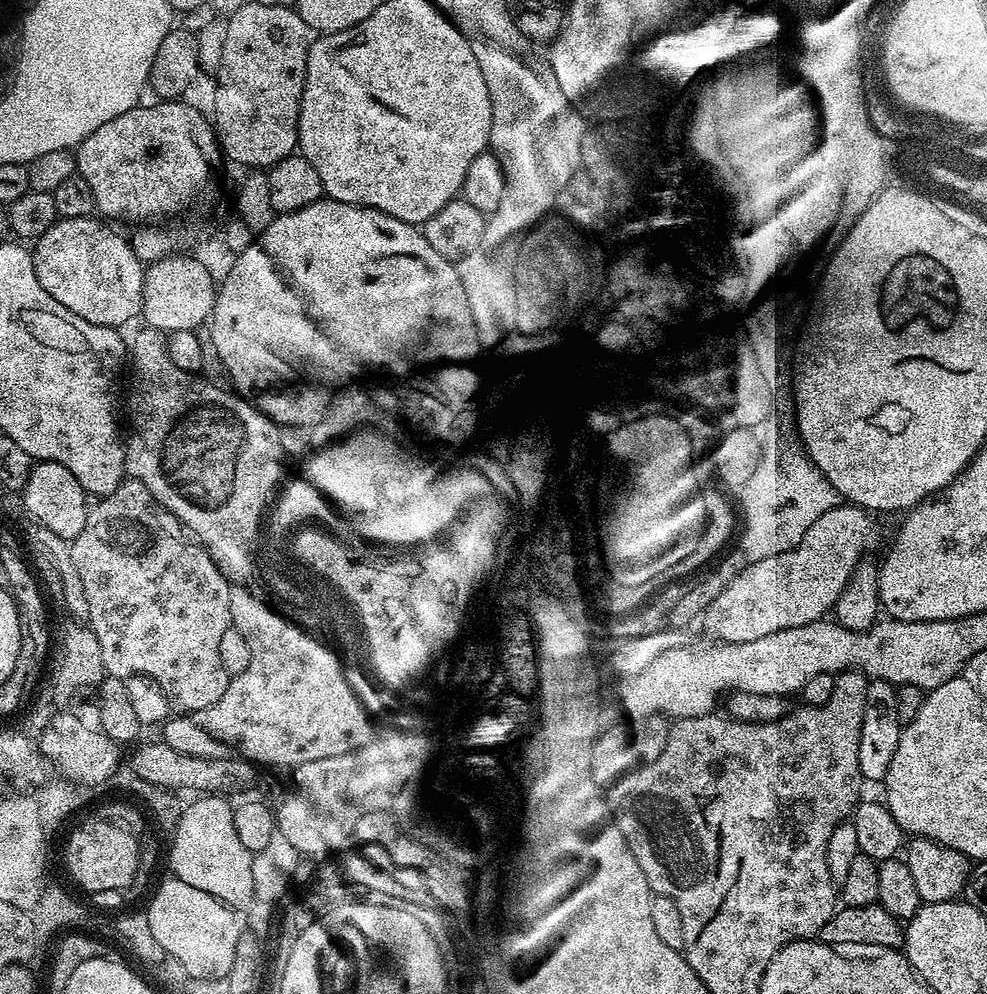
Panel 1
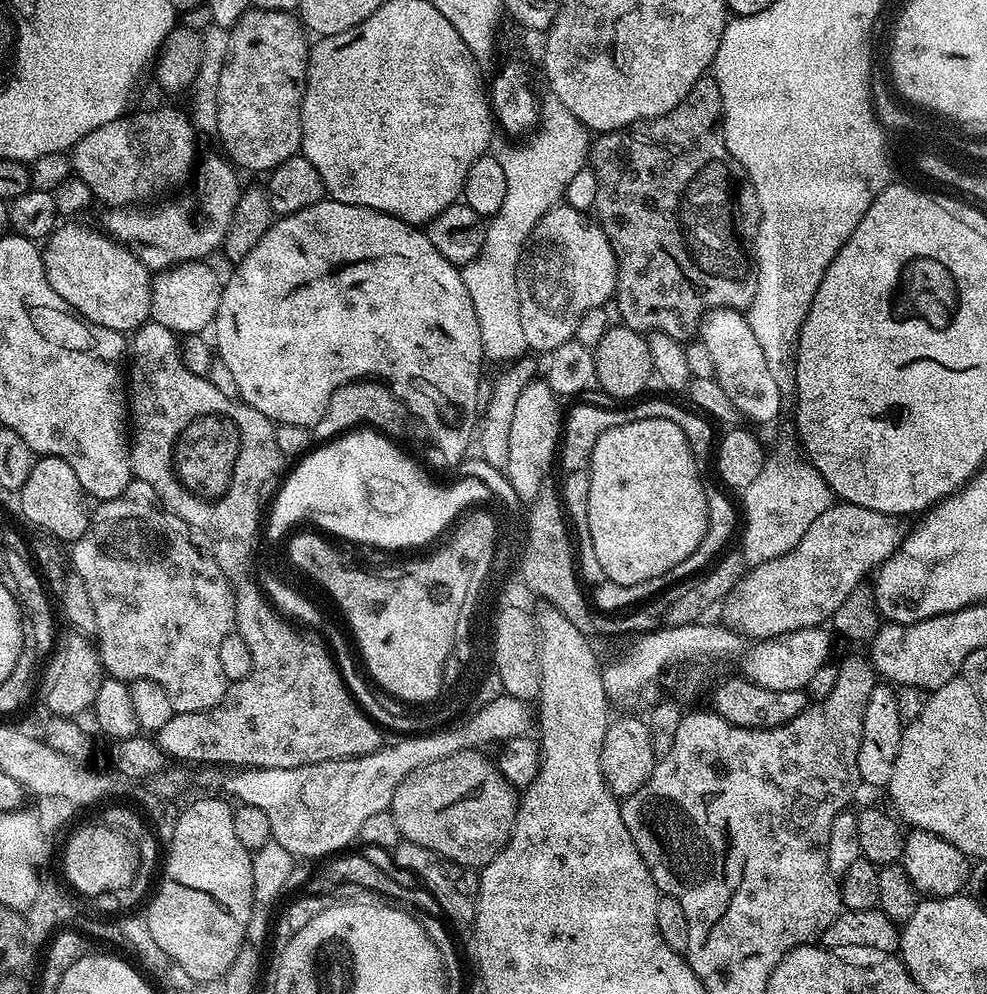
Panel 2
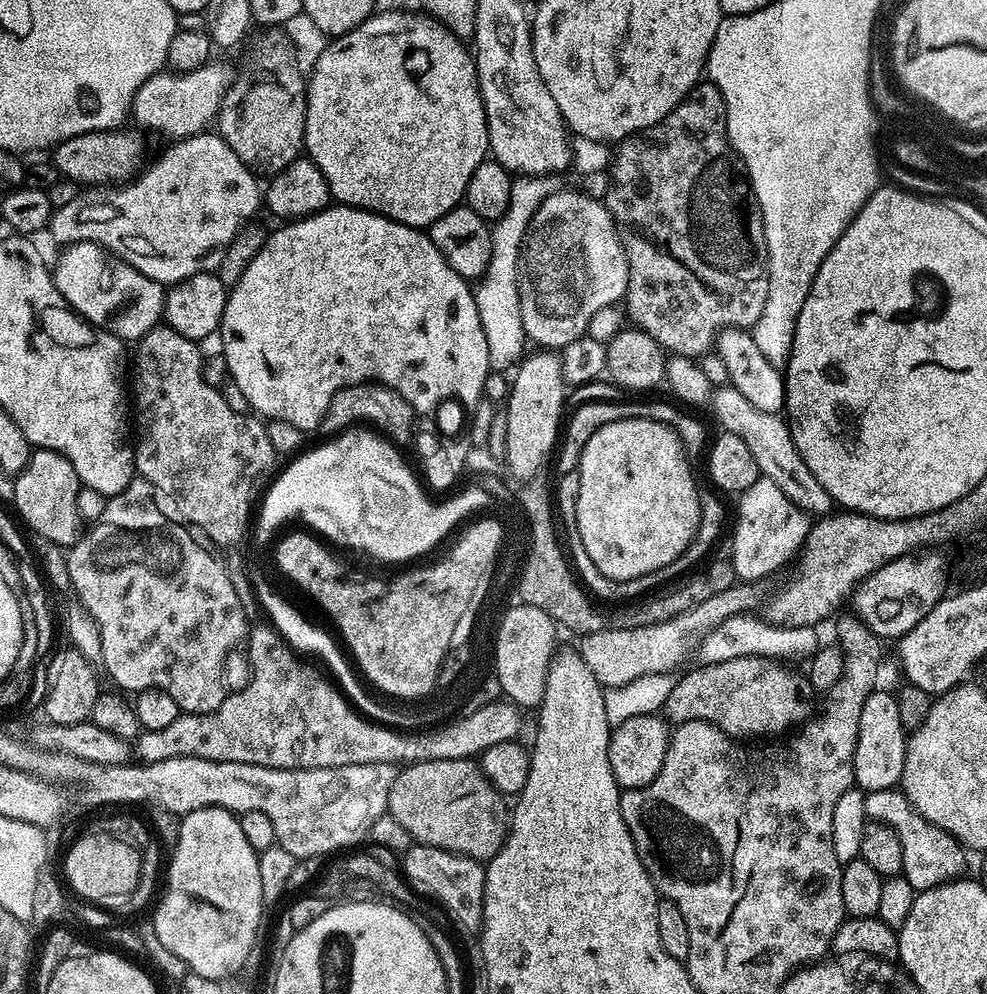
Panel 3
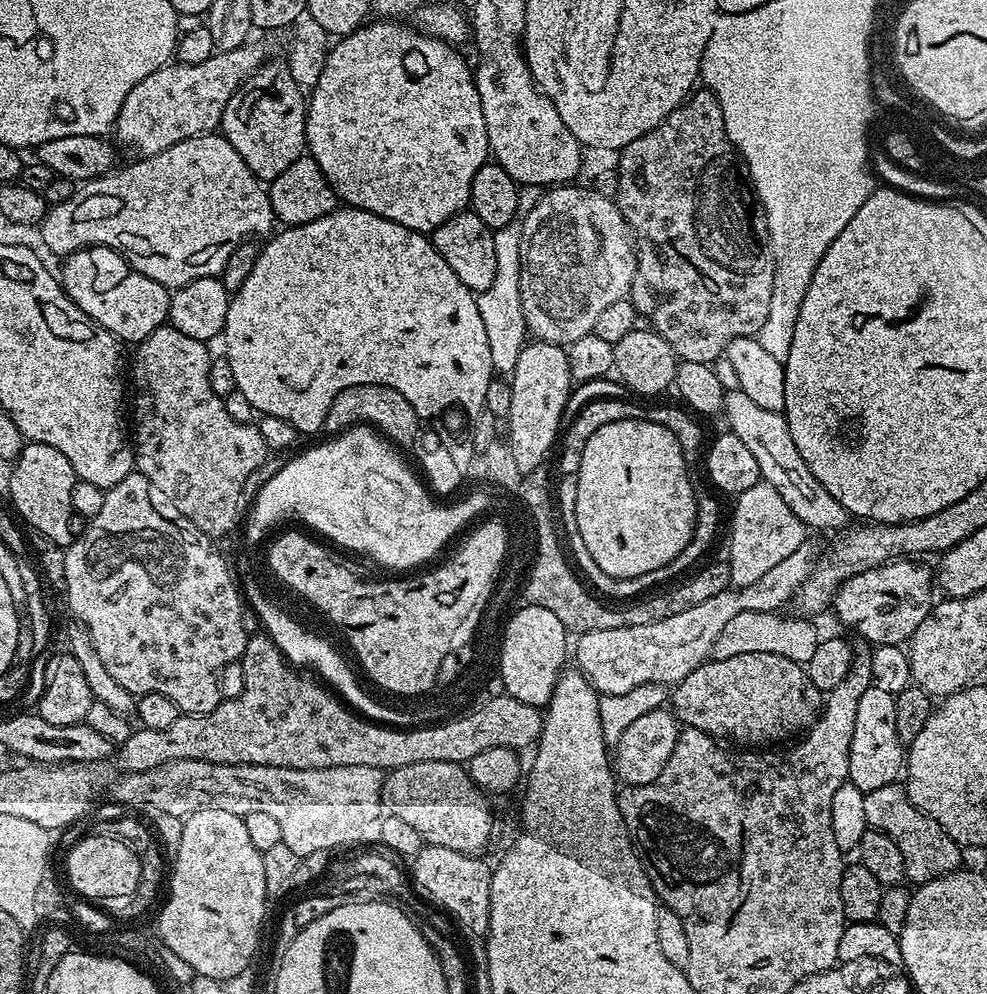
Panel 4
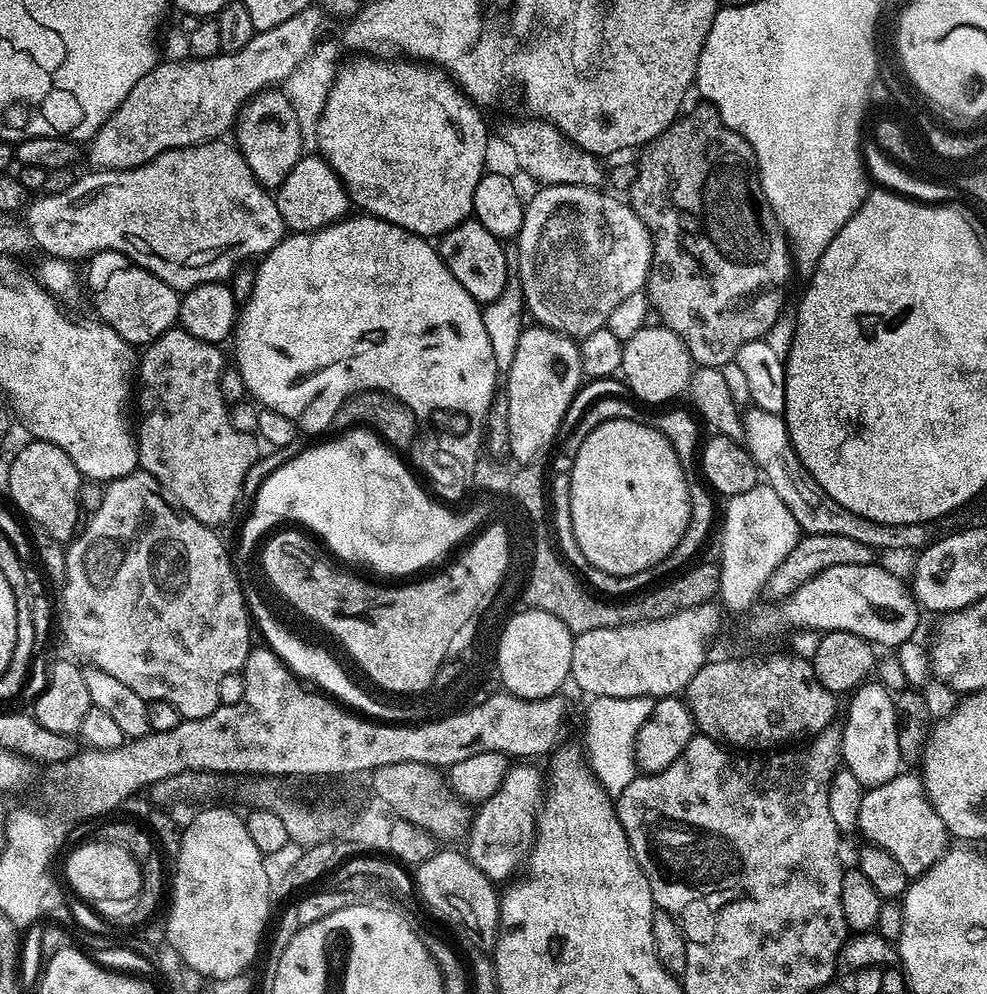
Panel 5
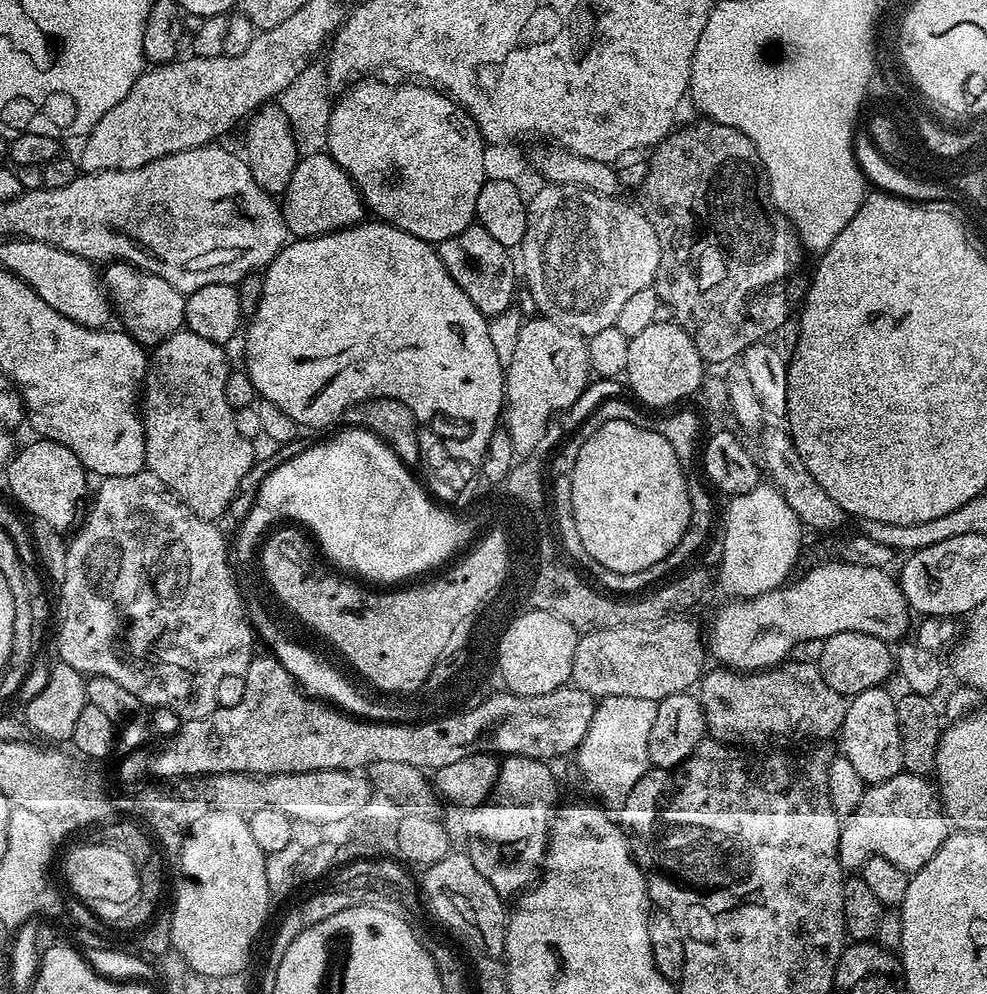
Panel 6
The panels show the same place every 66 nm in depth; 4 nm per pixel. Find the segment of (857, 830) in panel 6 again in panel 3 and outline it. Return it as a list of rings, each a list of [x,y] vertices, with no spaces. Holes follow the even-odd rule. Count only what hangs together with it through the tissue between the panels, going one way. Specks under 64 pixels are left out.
[[[887,788],[867,793],[865,814],[873,821],[888,824],[898,834],[902,842],[902,862],[904,863],[902,875],[918,894],[949,884],[951,880],[959,880],[965,875],[965,849],[946,830],[934,826],[934,822],[922,818],[922,814],[914,811],[903,791]]]

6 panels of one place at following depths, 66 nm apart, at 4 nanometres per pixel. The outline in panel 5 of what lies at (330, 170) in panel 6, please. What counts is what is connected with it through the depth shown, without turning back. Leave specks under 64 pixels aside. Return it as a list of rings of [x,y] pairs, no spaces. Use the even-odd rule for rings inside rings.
[[[301,155],[294,170],[286,174],[286,178],[274,192],[278,214],[282,214],[285,229],[292,232],[317,232],[319,228],[345,219],[350,212],[348,191],[336,177],[336,172],[324,161],[323,156],[308,155]]]

